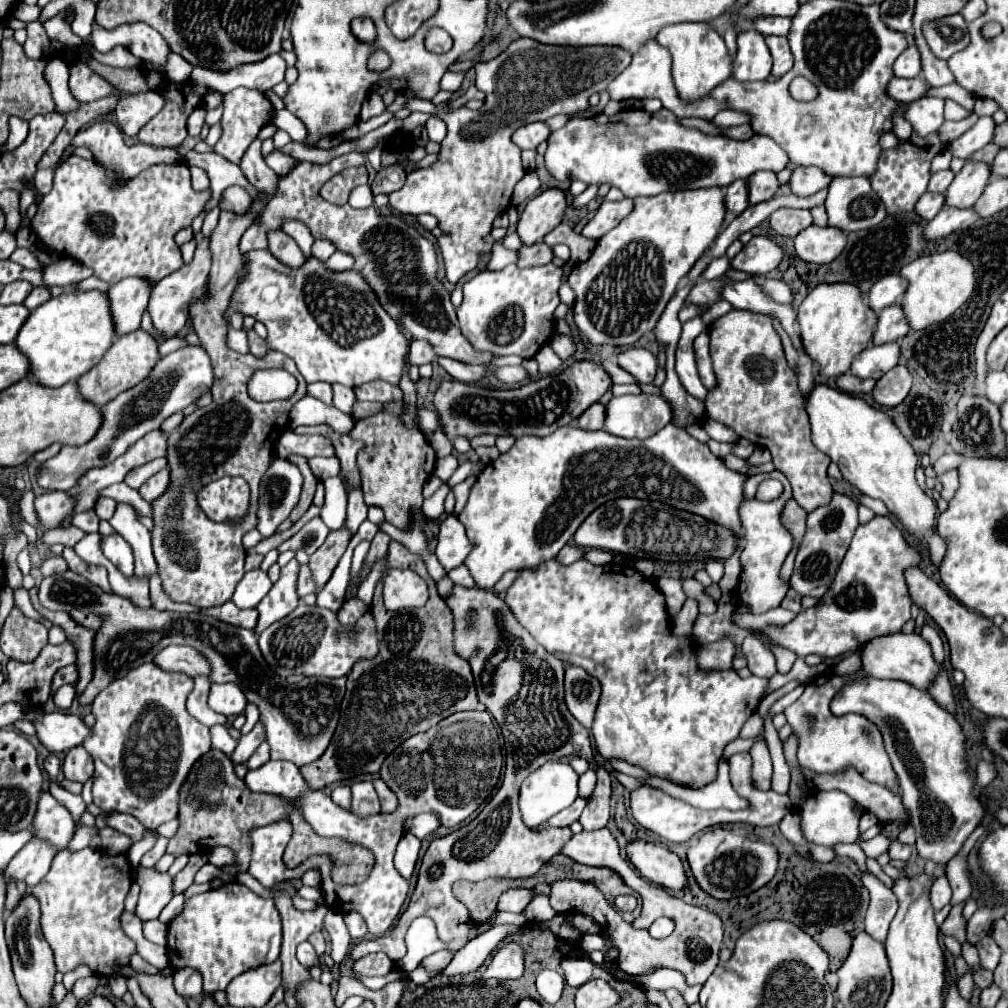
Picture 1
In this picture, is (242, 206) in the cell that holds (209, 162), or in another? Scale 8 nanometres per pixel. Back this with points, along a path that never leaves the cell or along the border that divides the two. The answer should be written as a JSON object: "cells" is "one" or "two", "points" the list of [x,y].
{"cells":"two","points":[[221,197],[227,187],[239,184],[248,189],[249,195],[252,198]]}

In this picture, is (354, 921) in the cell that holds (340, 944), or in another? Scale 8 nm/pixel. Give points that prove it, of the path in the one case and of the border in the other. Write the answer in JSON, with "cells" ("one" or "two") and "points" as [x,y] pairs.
{"cells":"two","points":[[342,914],[345,925],[349,930],[352,940]]}

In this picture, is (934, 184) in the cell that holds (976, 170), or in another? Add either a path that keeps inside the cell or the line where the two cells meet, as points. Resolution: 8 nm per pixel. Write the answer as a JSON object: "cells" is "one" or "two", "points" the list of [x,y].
{"cells":"two","points":[[944,194],[947,192],[947,189],[950,189],[951,183],[953,182],[953,179],[956,175]]}

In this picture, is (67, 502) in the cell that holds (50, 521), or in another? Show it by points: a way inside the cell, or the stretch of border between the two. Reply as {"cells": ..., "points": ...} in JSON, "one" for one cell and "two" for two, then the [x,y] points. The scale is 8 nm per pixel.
{"cells":"one","points":[[61,511]]}

